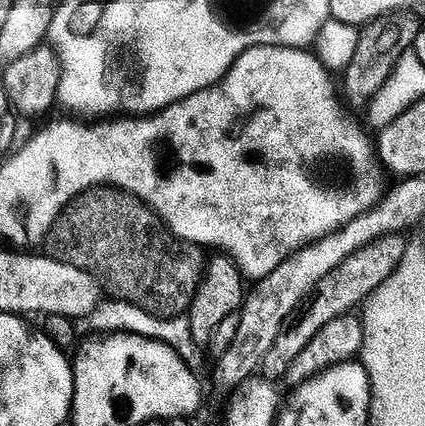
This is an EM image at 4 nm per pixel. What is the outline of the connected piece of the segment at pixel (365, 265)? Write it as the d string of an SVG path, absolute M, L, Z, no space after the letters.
M394 234L373 241L361 249L357 249L351 256L347 256L337 266L335 272L329 274L320 282L313 299L306 305L305 311L315 320L317 326L329 326L337 317L358 309L366 302L379 287L401 266L407 253L408 237Z

